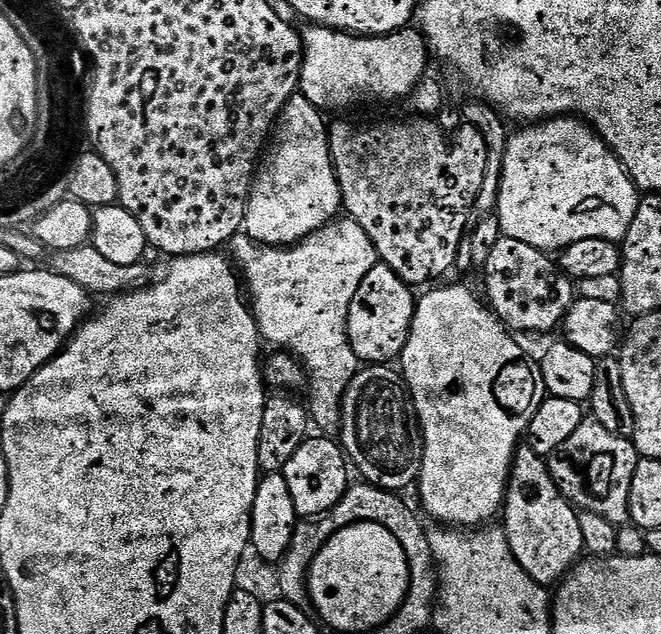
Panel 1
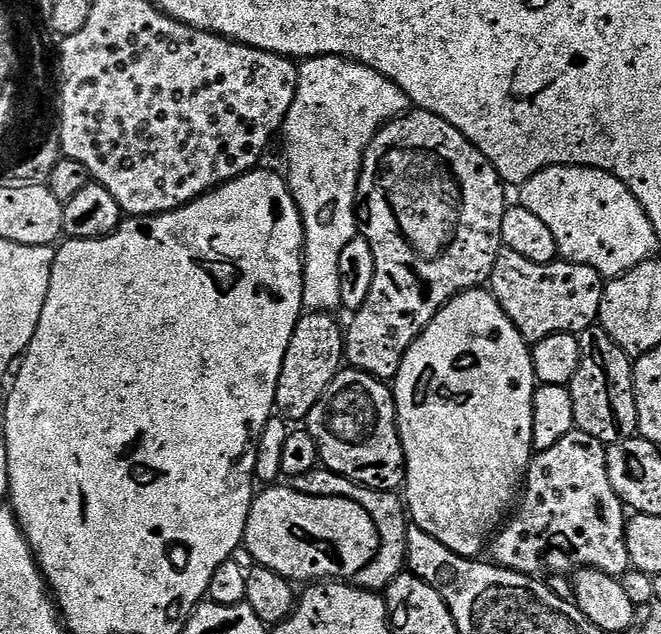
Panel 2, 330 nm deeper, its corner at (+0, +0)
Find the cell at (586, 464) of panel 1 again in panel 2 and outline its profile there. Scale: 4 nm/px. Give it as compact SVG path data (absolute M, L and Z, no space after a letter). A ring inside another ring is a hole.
M579 430L566 434L562 442L554 442L550 450L536 452L522 485L522 495L515 509L516 517L514 512L511 519L497 531L491 541L491 559L501 568L509 568L537 578L560 576L563 572L572 574L581 568L593 568L598 572L604 572L607 576L617 578L629 571L626 550L626 509L618 498L614 486L610 486L610 474L606 470L607 453L607 447L602 441L590 438L590 434Z

